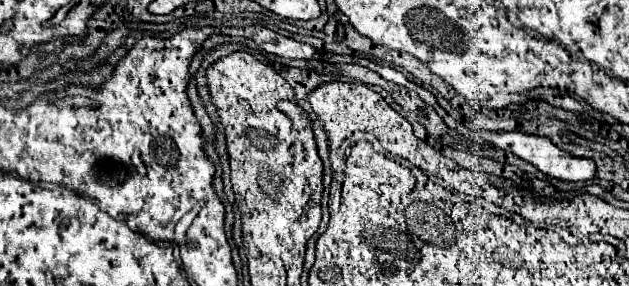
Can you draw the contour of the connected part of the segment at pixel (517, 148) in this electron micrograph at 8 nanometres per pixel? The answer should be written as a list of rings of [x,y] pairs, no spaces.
[[[492,132],[486,140],[491,145],[504,148],[506,152],[512,152],[518,158],[534,164],[540,172],[548,174],[550,178],[558,178],[558,180],[564,180],[564,182],[584,182],[584,180],[594,178],[594,174],[596,174],[594,160],[590,160],[590,158],[574,158],[568,152],[560,150],[558,146],[554,146],[548,138],[530,136],[530,134],[524,132]]]

